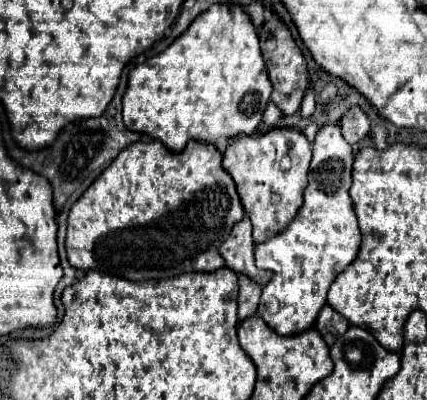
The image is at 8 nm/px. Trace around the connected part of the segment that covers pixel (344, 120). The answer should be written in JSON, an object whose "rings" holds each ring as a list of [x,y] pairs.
{"rings":[[[350,106],[348,112],[340,118],[340,126],[342,126],[342,136],[350,144],[356,144],[368,136],[370,118],[366,116],[366,112],[360,106]]]}

